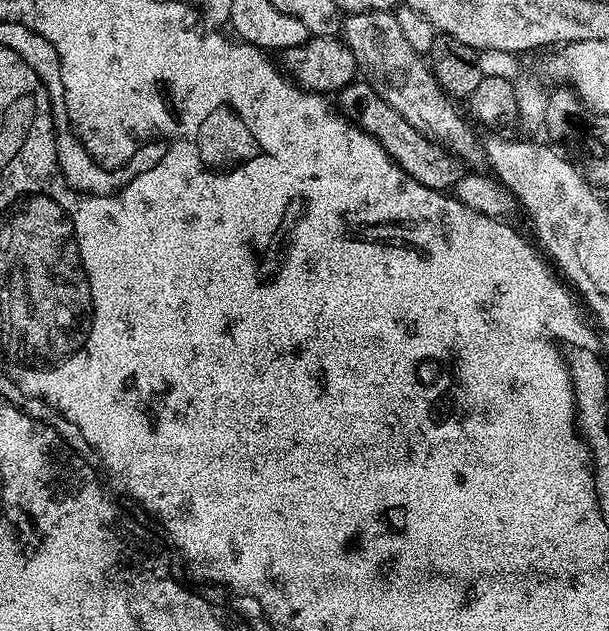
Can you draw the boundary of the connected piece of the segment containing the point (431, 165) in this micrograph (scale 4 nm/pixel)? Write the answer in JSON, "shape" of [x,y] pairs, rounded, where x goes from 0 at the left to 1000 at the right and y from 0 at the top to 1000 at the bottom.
{"shape":[[[596,125],[580,128],[576,135],[558,143],[555,158],[558,158],[557,177],[580,198],[586,198],[594,208],[614,217],[617,225],[644,247],[644,255],[654,258],[654,265],[660,265],[660,271],[667,271],[670,281],[678,281],[681,287],[693,290],[693,296],[736,303],[754,290],[759,279],[757,257],[685,204],[673,201],[673,195],[667,195],[667,189],[660,189],[660,182],[654,182],[654,176],[647,176],[647,170],[640,170],[634,157],[622,154],[614,138],[608,138],[603,128]]]}

